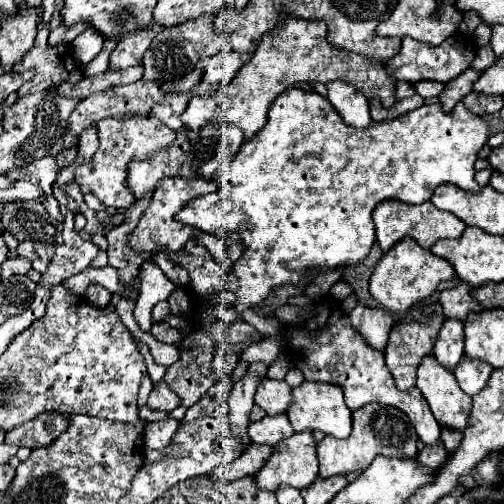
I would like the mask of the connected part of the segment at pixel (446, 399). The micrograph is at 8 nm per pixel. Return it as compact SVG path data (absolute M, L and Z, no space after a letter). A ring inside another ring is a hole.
M428 355L418 367L416 387L422 391L436 421L442 427L464 431L470 419L472 397L468 397L454 381L454 373L436 365L436 359Z

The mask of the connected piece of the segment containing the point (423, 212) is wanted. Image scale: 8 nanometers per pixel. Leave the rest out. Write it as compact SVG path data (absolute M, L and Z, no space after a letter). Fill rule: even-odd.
M384 201L374 209L372 219L376 225L376 239L384 253L388 253L404 237L412 237L422 249L430 251L430 247L438 239L458 239L466 229L466 225L458 217L454 217L448 211L436 209L430 201L422 205L404 205L402 201Z

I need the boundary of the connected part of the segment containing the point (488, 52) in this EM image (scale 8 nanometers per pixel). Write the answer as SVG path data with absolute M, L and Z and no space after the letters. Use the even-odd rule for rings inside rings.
M486 45L486 47L482 47L482 49L478 51L476 59L472 61L472 69L476 69L476 71L486 71L494 61L496 61L496 59L494 59L492 47L490 47L490 45Z

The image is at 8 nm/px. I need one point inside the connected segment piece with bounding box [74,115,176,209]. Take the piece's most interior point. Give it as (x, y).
(122, 141)

